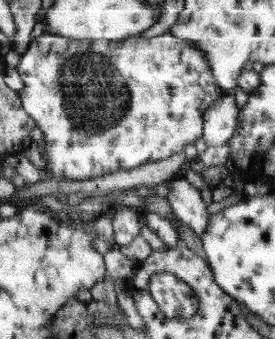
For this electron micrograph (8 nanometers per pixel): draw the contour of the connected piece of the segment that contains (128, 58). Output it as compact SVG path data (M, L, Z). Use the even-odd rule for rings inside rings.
M170 30L150 39L133 36L118 42L104 41L104 53L94 47L96 41L92 39L78 41L45 32L33 40L17 67L25 85L20 91L24 109L44 134L46 150L42 157L49 177L94 179L178 155L186 145L196 145L204 137L206 118L202 117L229 92L216 82L204 50L175 37Z

